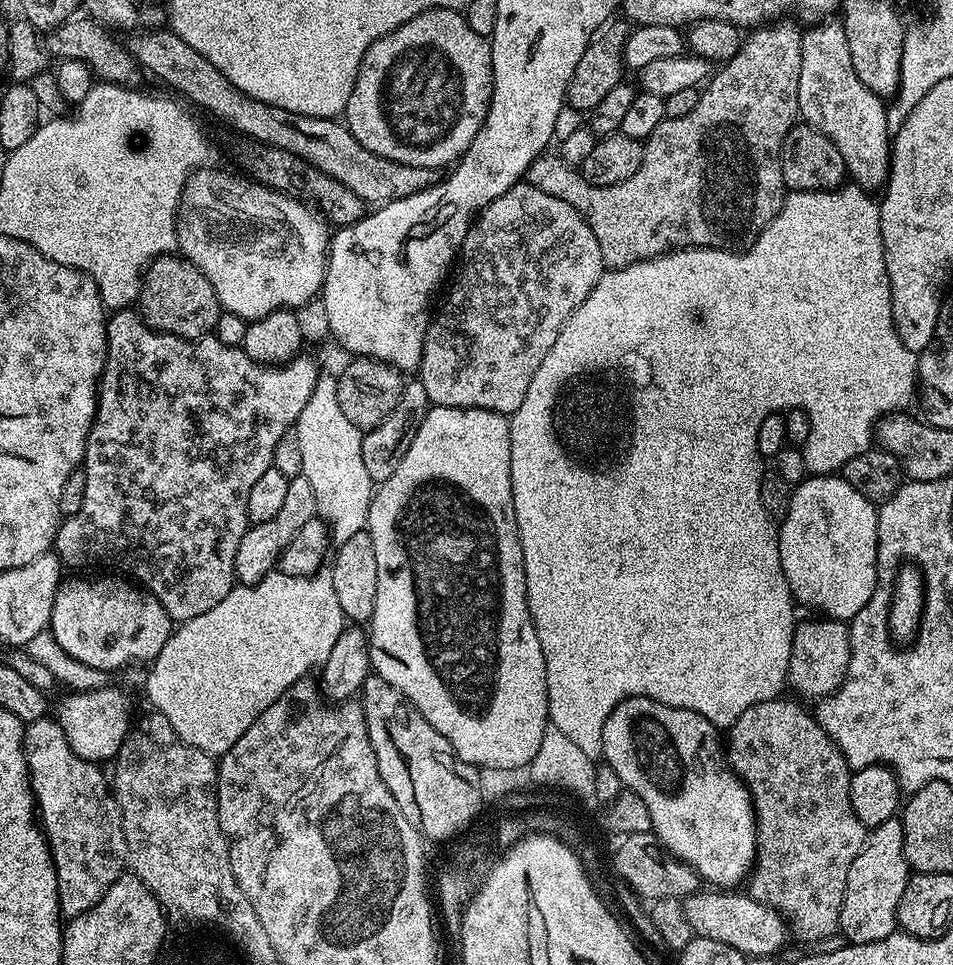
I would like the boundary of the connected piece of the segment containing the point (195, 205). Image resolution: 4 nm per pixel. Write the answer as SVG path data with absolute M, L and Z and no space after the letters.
M208 172L196 185L193 183L191 186L185 187L180 196L180 206L176 217L176 243L179 251L182 253L183 259L190 261L208 279L210 286L214 286L214 294L218 298L221 309L225 312L238 314L243 320L251 322L271 312L277 312L279 308L299 310L317 299L318 293L323 289L324 272L328 268L328 249L330 247L329 225L311 207L308 209L302 201L291 200L291 195L287 191L277 191L264 184L253 182L247 175L238 175L240 176L227 176L224 172Z

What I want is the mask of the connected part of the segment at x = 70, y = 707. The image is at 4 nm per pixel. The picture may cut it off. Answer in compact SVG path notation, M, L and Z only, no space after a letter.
M120 688L90 689L88 691L73 691L56 708L54 720L64 732L70 750L83 760L93 762L111 761L128 737L130 725L133 723L132 704L128 696Z

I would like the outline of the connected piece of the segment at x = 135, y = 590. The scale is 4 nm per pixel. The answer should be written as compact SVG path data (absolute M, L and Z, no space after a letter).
M72 574L69 580L61 579L50 631L70 658L108 674L131 660L155 660L172 637L174 621L158 598L131 579L116 574Z

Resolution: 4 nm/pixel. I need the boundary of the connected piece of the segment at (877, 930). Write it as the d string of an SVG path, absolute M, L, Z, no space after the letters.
M892 817L871 829L864 848L847 871L843 906L840 908L839 931L852 944L881 941L897 929L897 908L908 877L912 874L905 858L904 826L899 817Z

